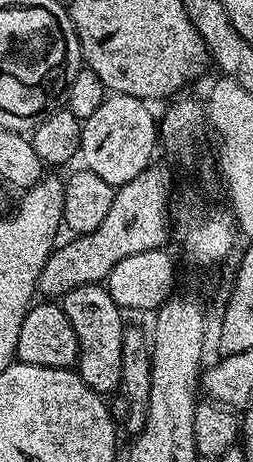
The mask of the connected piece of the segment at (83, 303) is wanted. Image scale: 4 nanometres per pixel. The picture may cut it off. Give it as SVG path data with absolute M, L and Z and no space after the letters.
M85 283L84 286L72 289L60 299L62 312L68 317L68 321L72 321L72 329L76 329L78 376L93 391L99 393L117 392L122 382L120 357L122 356L122 332L124 330L122 315L124 311L123 308L108 305L109 303L109 291L96 283Z

